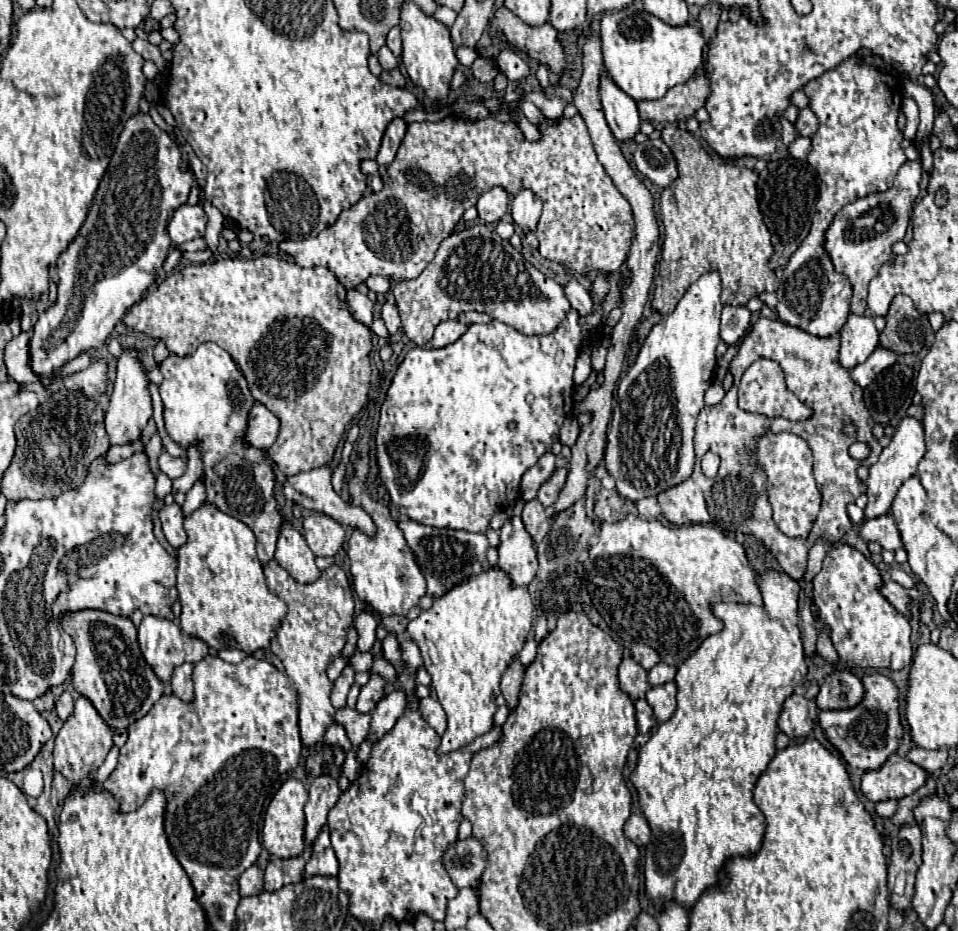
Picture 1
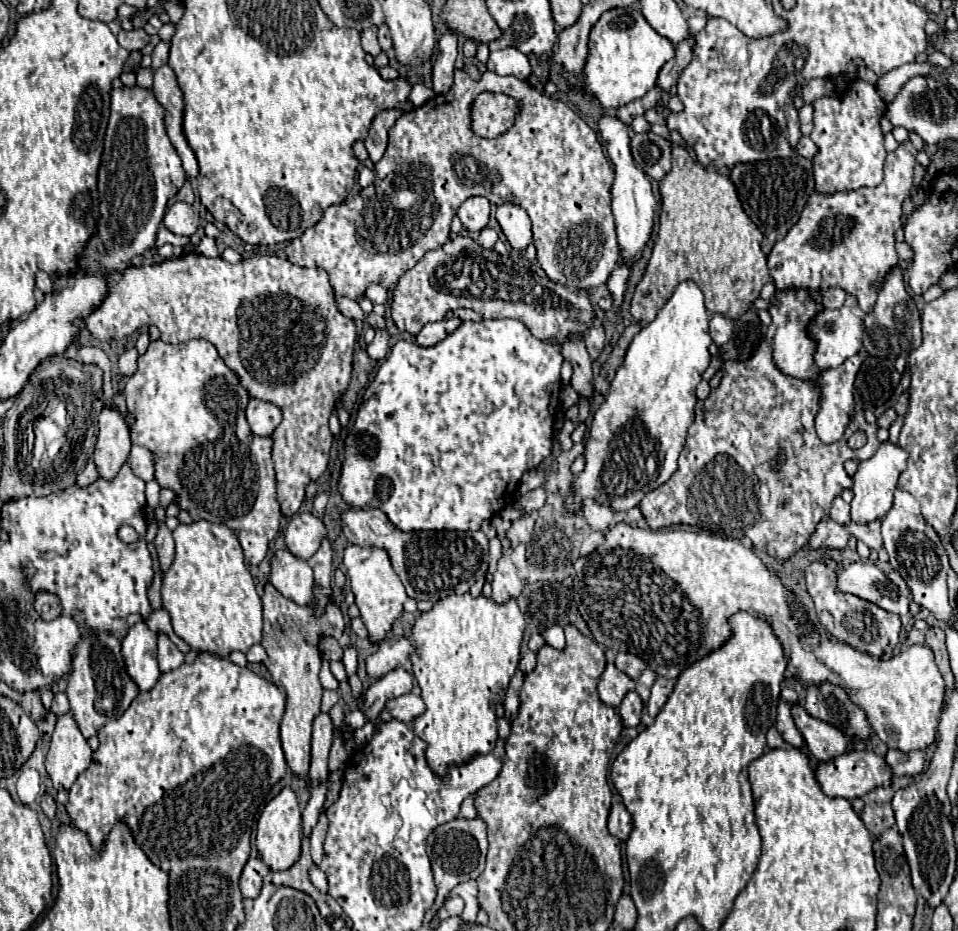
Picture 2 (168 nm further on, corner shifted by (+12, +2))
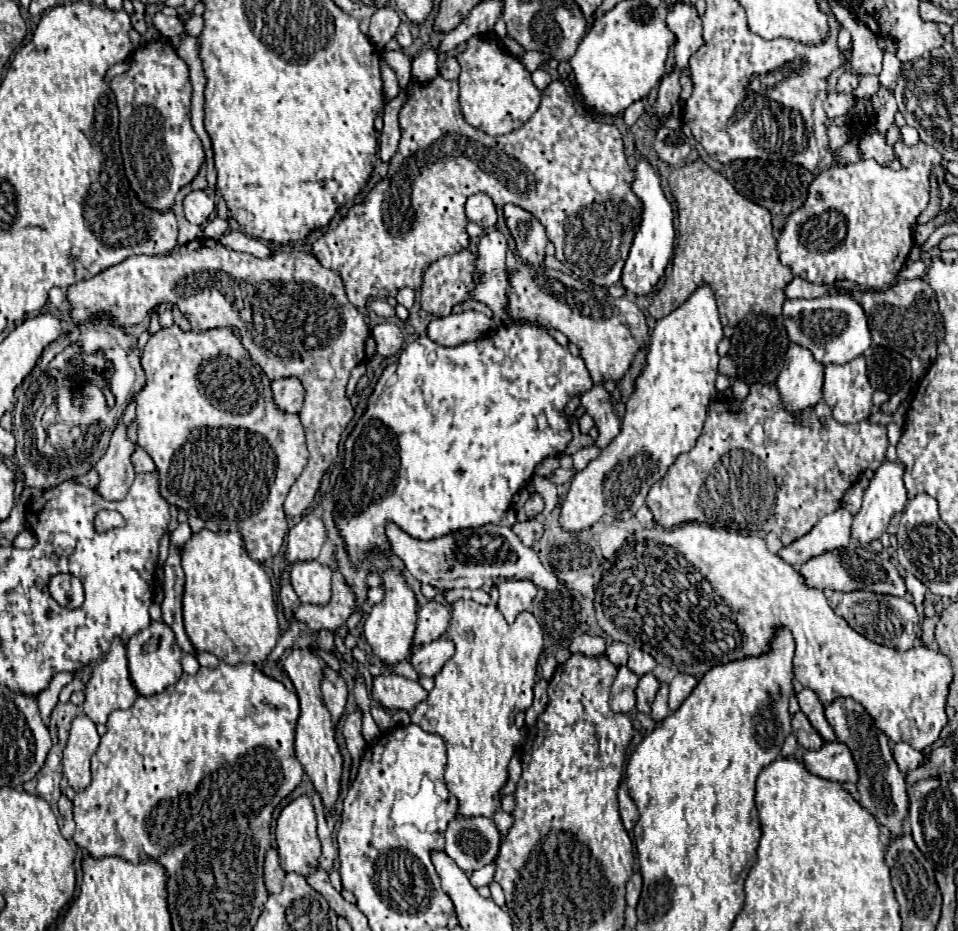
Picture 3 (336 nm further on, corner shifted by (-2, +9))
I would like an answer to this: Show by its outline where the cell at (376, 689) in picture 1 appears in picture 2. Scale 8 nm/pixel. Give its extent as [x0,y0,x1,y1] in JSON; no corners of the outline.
[366,637,414,677]

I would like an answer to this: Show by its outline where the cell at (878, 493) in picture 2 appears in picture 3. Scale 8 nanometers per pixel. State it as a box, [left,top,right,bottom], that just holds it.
[852,460,906,544]

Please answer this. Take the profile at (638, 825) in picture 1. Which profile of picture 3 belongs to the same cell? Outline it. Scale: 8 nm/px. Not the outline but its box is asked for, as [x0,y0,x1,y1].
[618,782,638,832]

